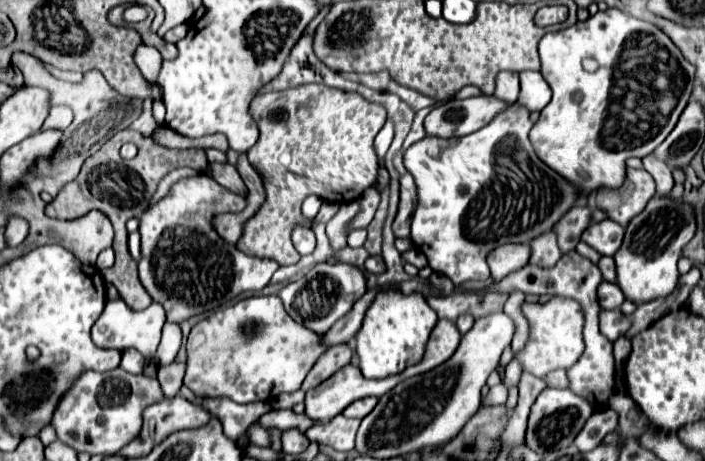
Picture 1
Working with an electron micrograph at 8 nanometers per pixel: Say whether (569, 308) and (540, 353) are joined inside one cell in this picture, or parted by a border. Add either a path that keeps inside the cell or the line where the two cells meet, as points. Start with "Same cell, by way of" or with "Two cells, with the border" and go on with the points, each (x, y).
Same cell, by way of (557, 331)

